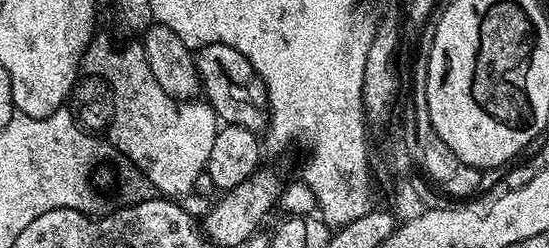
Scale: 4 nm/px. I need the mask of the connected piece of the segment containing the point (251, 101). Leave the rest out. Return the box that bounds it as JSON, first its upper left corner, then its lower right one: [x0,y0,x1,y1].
[194,44,269,132]

